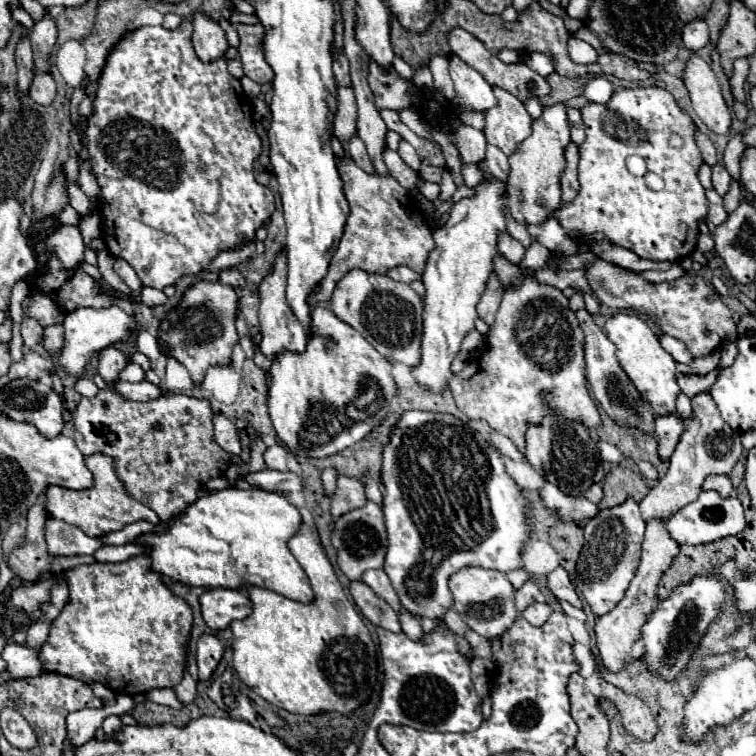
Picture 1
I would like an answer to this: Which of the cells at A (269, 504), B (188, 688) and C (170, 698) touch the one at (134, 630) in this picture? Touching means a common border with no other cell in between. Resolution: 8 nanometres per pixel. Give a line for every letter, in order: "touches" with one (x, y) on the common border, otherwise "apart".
A: touches (154, 569)
B: touches (181, 680)
C: touches (158, 687)

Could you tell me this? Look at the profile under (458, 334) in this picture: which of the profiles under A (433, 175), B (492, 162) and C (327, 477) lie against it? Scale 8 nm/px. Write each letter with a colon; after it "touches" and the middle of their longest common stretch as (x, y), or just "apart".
A: apart
B: touches (499, 180)
C: apart

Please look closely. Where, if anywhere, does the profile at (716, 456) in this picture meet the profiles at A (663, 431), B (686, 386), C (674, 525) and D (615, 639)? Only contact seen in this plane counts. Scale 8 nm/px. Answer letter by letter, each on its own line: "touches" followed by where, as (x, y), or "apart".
A: touches (677, 443)
B: touches (699, 393)
C: touches (686, 505)
D: touches (658, 517)

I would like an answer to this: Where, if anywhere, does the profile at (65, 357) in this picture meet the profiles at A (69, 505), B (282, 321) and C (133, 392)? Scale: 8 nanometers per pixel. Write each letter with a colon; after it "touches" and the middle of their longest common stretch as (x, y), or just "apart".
A: apart
B: apart
C: apart

